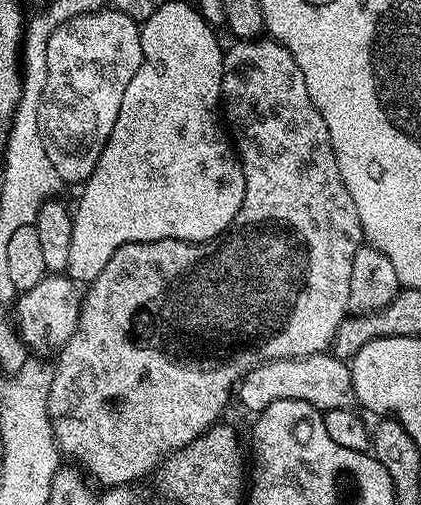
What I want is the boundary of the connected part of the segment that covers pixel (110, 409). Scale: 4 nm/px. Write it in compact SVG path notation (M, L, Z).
M257 38L251 42L236 42L233 43L233 48L230 47L224 53L224 73L222 74L222 112L226 117L226 124L230 132L231 139L234 141L235 151L240 158L242 166L242 174L246 178L246 198L242 198L242 206L238 210L238 214L234 214L234 222L219 238L214 240L204 240L200 244L190 244L186 240L155 240L154 242L134 242L122 246L118 250L114 250L114 254L110 258L110 262L106 262L106 266L102 266L102 272L98 274L96 280L91 281L87 285L86 291L83 293L80 302L80 317L76 323L74 334L70 334L70 338L61 348L55 353L56 368L51 369L52 381L50 382L50 398L48 399L48 413L50 414L50 422L52 423L52 433L56 439L56 446L60 449L65 457L68 456L75 467L83 470L97 485L104 484L105 489L119 488L121 486L135 485L135 480L143 478L147 472L155 473L169 453L178 451L182 447L200 439L205 432L209 431L217 423L216 420L220 416L220 411L228 404L228 399L233 399L234 393L237 391L238 385L243 380L245 374L250 370L254 370L259 364L265 364L271 360L281 360L282 358L298 358L299 356L318 356L327 353L332 347L332 339L338 330L338 326L349 315L350 309L350 273L354 271L354 254L358 254L358 250L362 246L364 240L364 231L360 225L358 218L358 210L354 206L354 198L350 198L350 190L346 190L346 186L340 177L338 170L338 162L334 154L334 146L330 142L330 130L326 130L326 122L322 118L322 114L318 114L318 110L314 106L314 102L310 98L310 94L306 90L306 78L302 78L302 70L298 70L298 62L294 62L294 58L290 54L290 50L286 50L277 40L271 38Z

